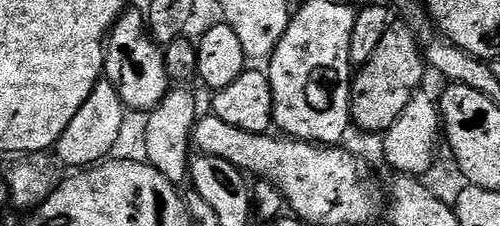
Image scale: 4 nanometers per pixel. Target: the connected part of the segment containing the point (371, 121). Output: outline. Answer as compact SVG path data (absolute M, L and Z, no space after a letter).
M390 28L379 40L375 56L365 66L360 67L351 78L351 122L354 127L366 130L369 134L384 135L385 131L399 120L403 108L411 96L422 89L421 81L427 75L427 63L422 47L417 47L413 34L409 30Z

